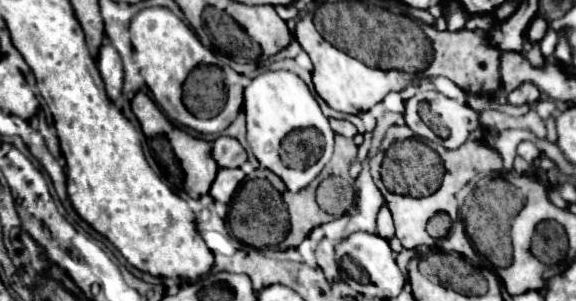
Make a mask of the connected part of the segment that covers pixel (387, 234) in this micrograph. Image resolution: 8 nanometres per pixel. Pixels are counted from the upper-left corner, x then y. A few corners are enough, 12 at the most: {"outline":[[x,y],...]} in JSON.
{"outline":[[386,205],[377,215],[374,234],[390,240],[395,236],[392,214]]}

